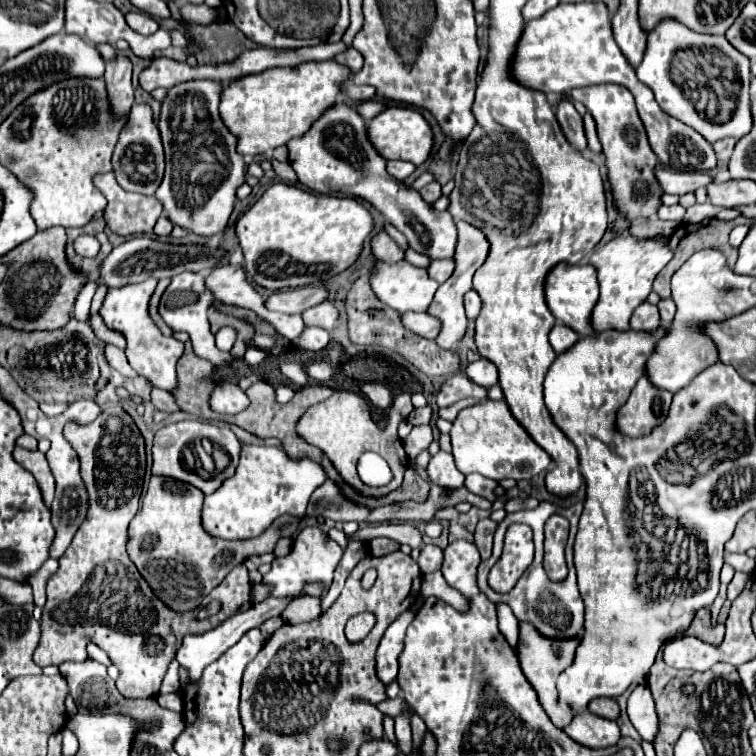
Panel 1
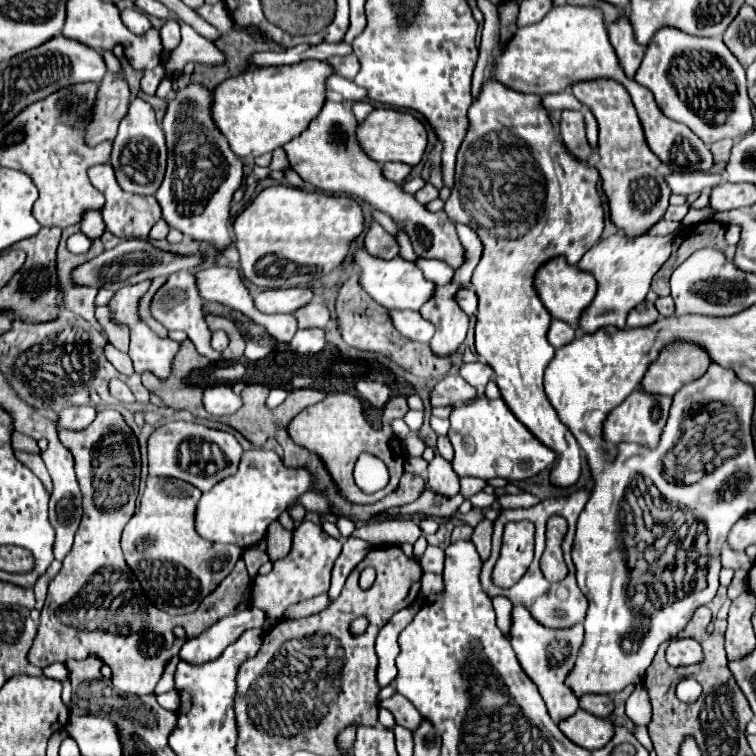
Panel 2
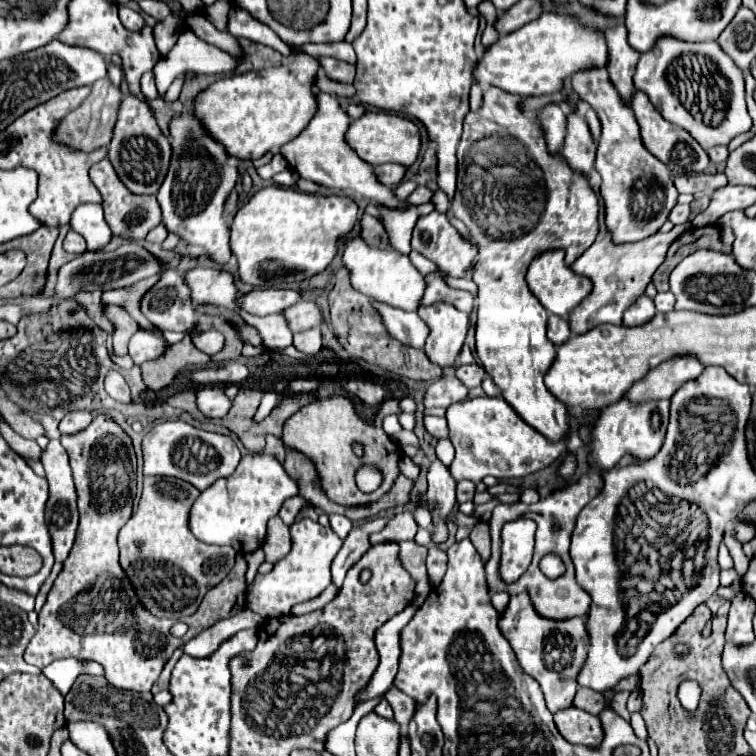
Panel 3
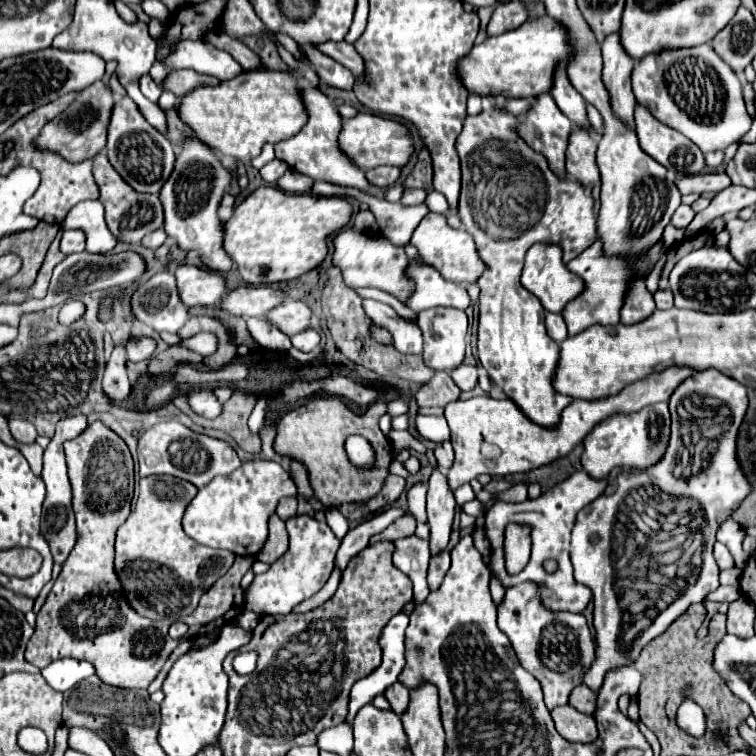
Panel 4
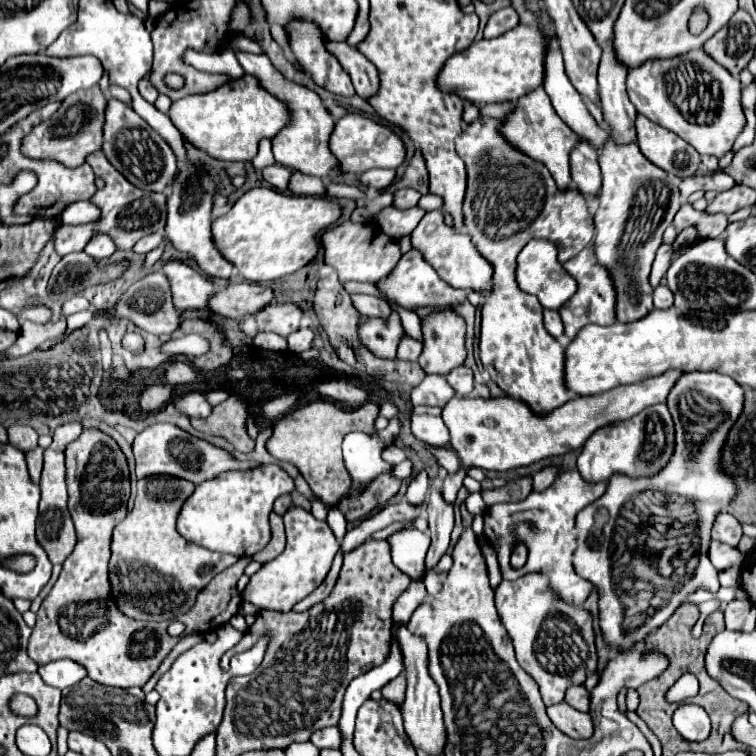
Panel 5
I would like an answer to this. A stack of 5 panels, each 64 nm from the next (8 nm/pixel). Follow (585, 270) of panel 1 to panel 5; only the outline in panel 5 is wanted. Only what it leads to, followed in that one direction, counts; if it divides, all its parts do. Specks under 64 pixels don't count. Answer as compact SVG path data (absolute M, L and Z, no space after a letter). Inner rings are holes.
M530 240L516 258L516 282L518 288L526 294L532 294L540 300L544 308L558 310L574 292L576 292L576 280L562 268L562 264L556 258L556 246L548 240ZM550 272L558 272L558 278L552 280Z

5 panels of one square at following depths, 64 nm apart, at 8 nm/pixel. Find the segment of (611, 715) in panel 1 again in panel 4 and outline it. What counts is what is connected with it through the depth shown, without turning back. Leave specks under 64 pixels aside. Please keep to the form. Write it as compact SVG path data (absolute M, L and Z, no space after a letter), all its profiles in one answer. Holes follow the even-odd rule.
M580 684L580 686L576 686L576 690L572 690L568 704L584 714L592 714L596 708L596 692L592 692L588 686Z

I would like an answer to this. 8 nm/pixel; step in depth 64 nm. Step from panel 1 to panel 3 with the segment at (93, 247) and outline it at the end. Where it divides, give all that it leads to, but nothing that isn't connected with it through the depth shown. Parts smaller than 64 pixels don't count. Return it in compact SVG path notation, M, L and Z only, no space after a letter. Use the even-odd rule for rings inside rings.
M70 230L64 238L64 250L72 254L82 254L86 251L86 242L80 234Z

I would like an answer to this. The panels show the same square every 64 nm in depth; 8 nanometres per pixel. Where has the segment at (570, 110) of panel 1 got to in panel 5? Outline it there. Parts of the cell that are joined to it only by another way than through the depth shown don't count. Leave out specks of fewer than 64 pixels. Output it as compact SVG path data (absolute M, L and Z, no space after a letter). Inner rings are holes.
M580 142L570 154L570 172L574 188L584 196L596 196L600 192L600 166L598 166L598 152L592 150L588 142Z

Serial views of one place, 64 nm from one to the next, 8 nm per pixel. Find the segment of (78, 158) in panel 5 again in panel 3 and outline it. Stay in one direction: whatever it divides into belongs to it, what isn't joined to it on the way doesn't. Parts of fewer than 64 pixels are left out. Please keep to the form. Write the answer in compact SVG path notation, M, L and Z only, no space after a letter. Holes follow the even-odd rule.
M108 78L94 82L88 98L78 106L78 110L68 112L68 116L60 120L60 126L56 126L56 142L64 142L64 146L72 146L72 150L86 150L86 152L108 146L112 140L112 128L116 122L120 100L122 90L114 88Z

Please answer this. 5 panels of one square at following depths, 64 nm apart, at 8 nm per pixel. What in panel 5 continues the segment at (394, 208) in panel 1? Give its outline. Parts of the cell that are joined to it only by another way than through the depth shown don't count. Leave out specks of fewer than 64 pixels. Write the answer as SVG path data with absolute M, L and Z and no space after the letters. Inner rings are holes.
M236 52L236 56L246 74L252 74L264 86L264 90L268 90L270 94L276 94L280 102L288 102L288 110L292 110L292 122L288 122L288 126L284 126L284 130L280 130L280 134L272 138L272 150L274 150L276 162L302 174L310 174L318 178L330 176L336 168L336 158L328 150L328 138L334 128L334 118L322 106L320 96L306 86L286 80L264 54L256 56L256 54ZM432 210L426 212L416 230L412 232L412 246L422 252L424 260L438 272L438 276L448 282L452 288L460 290L474 290L478 294L492 292L492 264L476 250L470 236L464 232L456 232L454 228L444 224L442 212Z

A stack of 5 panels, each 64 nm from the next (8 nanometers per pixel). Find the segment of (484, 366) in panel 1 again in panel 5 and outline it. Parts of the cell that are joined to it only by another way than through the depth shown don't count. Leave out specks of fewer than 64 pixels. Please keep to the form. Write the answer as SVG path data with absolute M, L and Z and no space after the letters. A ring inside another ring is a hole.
M460 366L456 370L452 370L448 376L446 376L448 384L454 388L454 392L458 396L466 396L472 392L474 388L474 378L472 378L472 370L466 368L466 366Z

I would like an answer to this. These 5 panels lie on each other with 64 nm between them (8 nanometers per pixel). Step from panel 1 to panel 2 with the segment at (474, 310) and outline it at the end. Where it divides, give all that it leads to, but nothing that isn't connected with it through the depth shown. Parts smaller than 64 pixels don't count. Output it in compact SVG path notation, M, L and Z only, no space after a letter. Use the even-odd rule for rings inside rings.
M460 290L460 294L456 294L456 302L468 316L472 316L476 312L478 298L476 298L474 290Z

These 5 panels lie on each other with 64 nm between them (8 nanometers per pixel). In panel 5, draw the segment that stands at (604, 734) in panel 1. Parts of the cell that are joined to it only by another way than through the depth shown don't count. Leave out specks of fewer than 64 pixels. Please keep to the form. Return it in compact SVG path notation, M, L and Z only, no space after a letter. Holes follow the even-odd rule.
M566 702L548 706L548 716L558 730L562 730L570 738L590 738L592 736L592 720L590 714L578 712Z

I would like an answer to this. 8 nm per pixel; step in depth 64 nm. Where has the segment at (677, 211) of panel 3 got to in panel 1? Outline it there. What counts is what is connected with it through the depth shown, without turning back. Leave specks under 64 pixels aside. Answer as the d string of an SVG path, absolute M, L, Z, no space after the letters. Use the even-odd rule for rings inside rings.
M676 204L676 206L664 206L664 208L660 208L658 218L662 218L662 220L676 220L676 222L682 222L684 212L686 212L686 210L684 210L680 204Z

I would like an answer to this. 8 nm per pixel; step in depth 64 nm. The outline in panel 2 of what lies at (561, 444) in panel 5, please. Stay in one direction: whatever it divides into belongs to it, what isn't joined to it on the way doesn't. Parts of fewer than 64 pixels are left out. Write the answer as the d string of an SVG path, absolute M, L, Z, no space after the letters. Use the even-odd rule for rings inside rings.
M674 342L666 346L660 358L648 368L640 388L646 394L660 394L660 396L674 396L680 386L700 378L710 366L708 354L688 342ZM478 398L478 400L470 400L462 406L456 406L450 414L448 438L456 452L456 456L452 460L452 468L456 470L458 476L474 476L474 478L484 478L484 480L496 477L506 480L526 480L526 478L536 476L538 472L542 472L556 460L556 452L548 450L548 446L544 446L534 434L530 434L530 430L526 426L522 426L522 422L510 412L510 408L506 406L506 402L502 398L498 398L498 400Z

